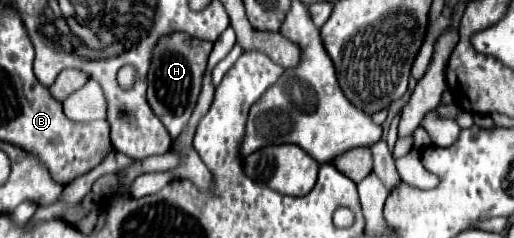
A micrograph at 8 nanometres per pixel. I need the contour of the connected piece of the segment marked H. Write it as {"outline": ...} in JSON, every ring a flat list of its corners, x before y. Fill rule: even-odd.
{"outline":[[172,33,168,37,162,37,154,49,152,65,148,71,148,103,152,111,158,115,158,119,164,123,172,139,180,135,196,107,210,51,210,41,192,39,184,33]]}

